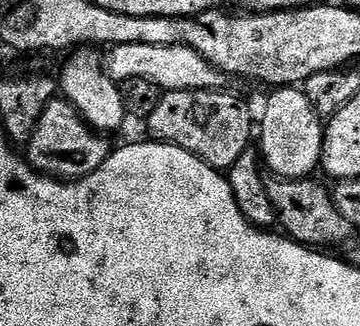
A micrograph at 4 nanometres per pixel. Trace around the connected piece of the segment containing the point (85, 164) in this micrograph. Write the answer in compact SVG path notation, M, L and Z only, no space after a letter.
M54 99L43 111L37 130L27 143L27 160L39 173L66 181L78 181L95 172L108 159L111 144L108 136L102 135L88 125L77 113L75 106L64 99Z

